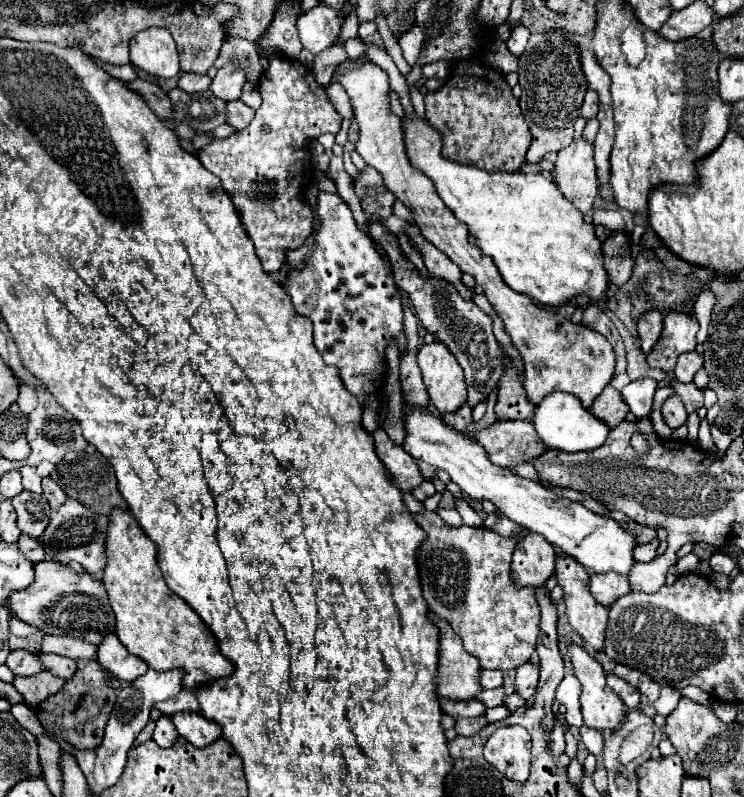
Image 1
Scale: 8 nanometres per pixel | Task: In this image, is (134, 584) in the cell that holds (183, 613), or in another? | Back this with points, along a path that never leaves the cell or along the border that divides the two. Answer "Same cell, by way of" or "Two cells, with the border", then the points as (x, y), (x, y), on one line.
Same cell, by way of (166, 608), (145, 606), (134, 587)

